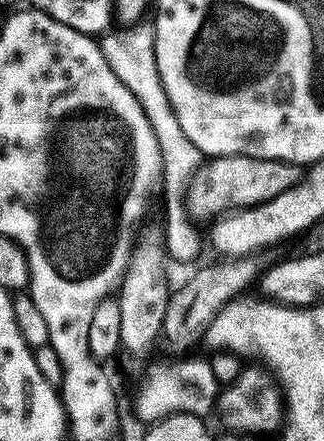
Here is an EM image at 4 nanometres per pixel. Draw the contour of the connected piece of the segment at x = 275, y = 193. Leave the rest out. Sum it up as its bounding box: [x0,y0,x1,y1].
[185,157,302,222]

